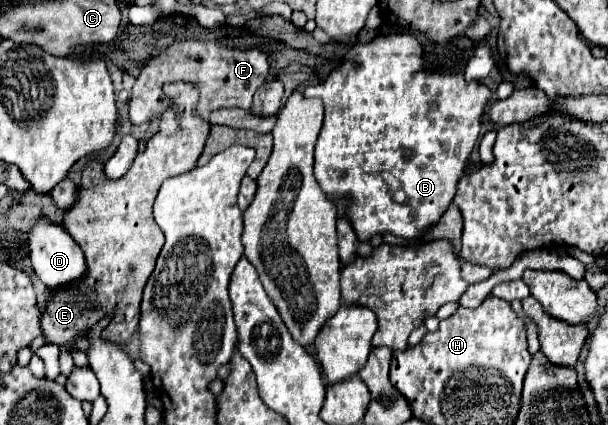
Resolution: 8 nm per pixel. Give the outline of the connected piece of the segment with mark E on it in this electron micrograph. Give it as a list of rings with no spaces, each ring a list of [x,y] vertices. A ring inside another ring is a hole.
[[[170,84],[168,90],[174,90],[174,106],[162,116],[160,130],[146,142],[144,154],[136,156],[122,178],[110,180],[98,160],[90,160],[82,168],[82,184],[76,202],[64,212],[62,224],[86,256],[86,274],[58,292],[48,290],[48,300],[40,314],[42,338],[46,344],[68,348],[88,340],[88,328],[92,328],[104,312],[114,314],[114,320],[110,320],[102,334],[118,346],[126,346],[138,328],[142,290],[164,244],[164,234],[152,218],[156,192],[166,178],[190,172],[196,166],[210,130],[206,120],[192,116],[198,92],[190,84]]]

